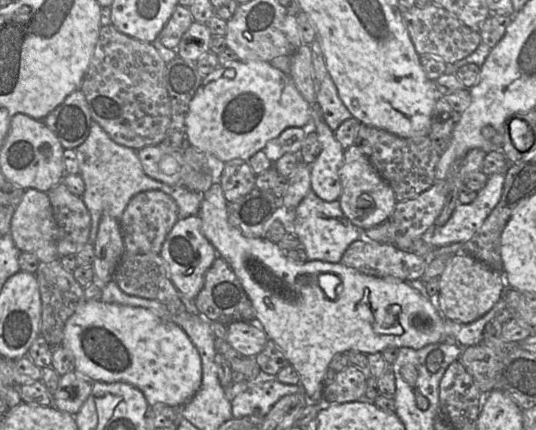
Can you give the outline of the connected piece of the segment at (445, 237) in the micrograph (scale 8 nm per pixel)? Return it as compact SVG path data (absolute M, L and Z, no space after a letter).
M504 173L488 176L485 186L471 203L458 203L444 225L431 227L422 238L434 247L470 240L499 202L504 180Z

